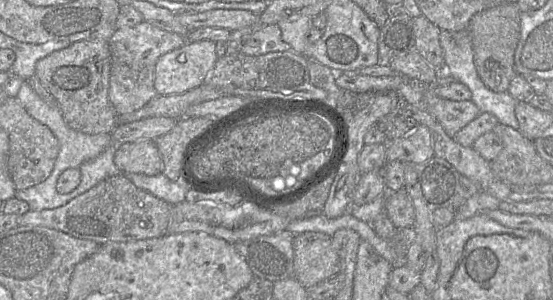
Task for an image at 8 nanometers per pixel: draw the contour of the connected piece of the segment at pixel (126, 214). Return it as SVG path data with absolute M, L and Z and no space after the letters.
M122 172L107 177L90 188L88 191L71 199L65 205L40 211L29 210L20 218L18 226L42 226L62 231L80 239L92 240L99 245L109 242L124 242L161 237L170 234L167 231L171 209L174 205L153 196L152 194L136 187Z

